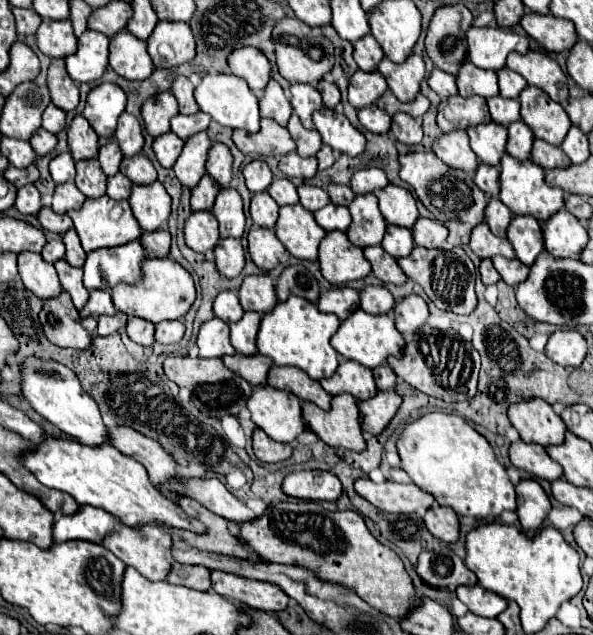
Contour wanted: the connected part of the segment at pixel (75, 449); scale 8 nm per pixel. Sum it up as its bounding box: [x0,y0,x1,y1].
[22,437,206,535]

